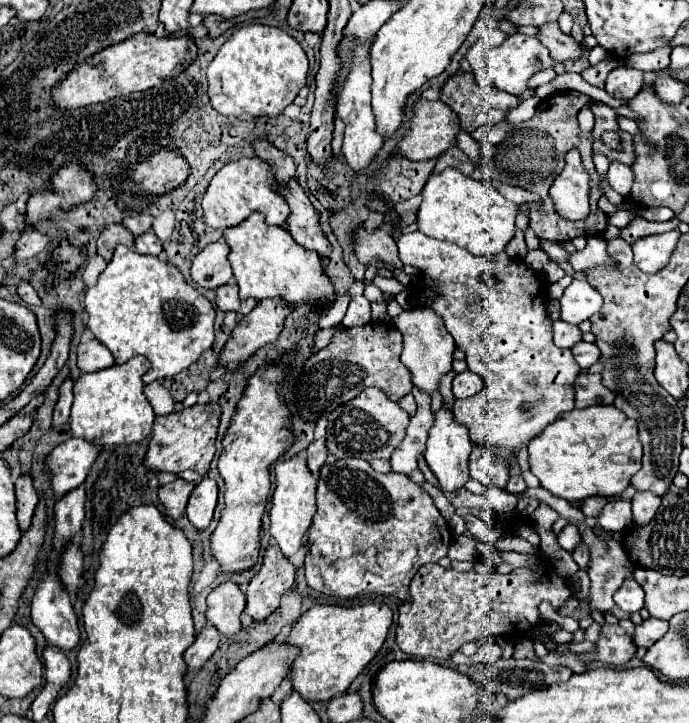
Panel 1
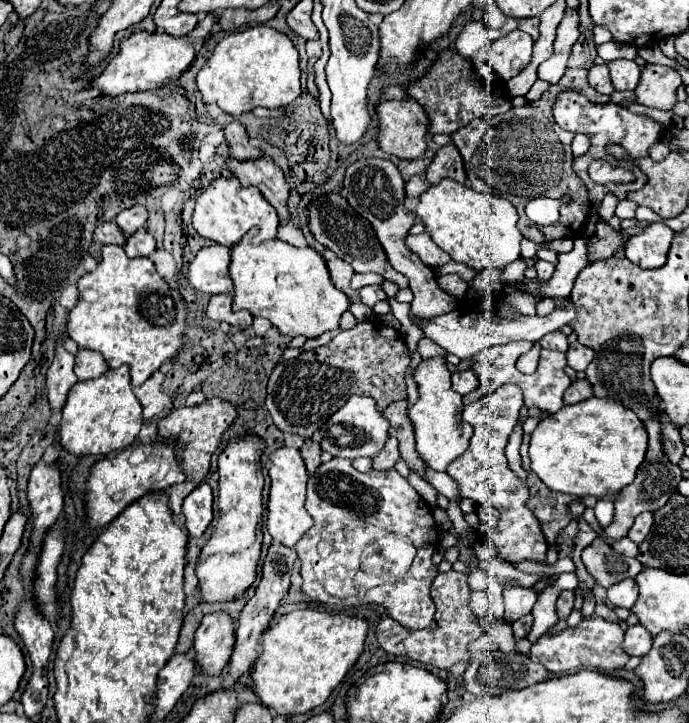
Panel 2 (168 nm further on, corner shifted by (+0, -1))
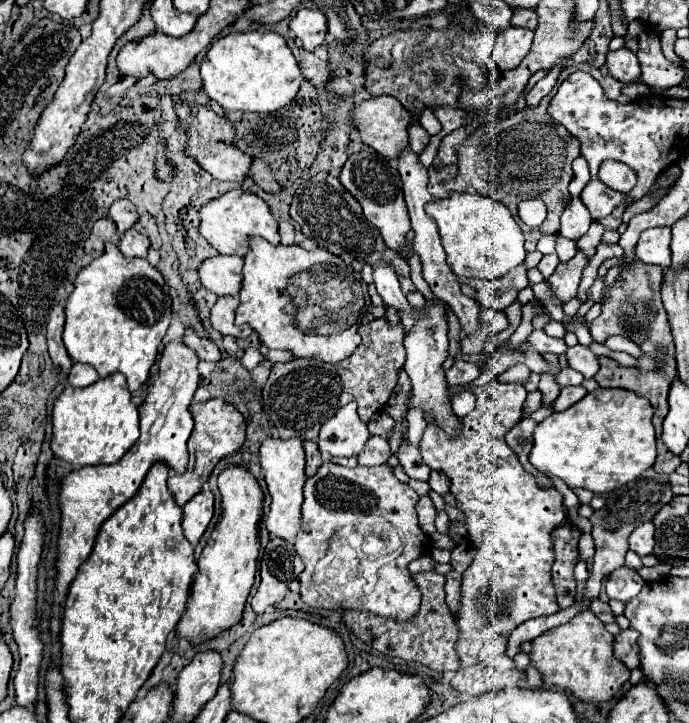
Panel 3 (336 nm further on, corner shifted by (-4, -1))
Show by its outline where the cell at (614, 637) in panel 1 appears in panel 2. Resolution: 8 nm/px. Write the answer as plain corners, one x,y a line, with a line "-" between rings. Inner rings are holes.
597,614
585,616
575,628
565,628
561,632
547,632
531,646
531,660
543,664
551,674
573,674
579,670
597,670
597,672
613,672
627,664
629,656
621,650
623,630
619,624
607,622

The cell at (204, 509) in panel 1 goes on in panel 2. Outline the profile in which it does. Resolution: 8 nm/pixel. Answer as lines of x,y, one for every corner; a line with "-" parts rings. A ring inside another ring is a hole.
207,482
199,484
185,498
183,516
185,516
185,528
187,528
189,536
201,538
201,534
205,532
205,528
209,526
209,522
213,518
211,506
213,506
213,494
211,494
211,486

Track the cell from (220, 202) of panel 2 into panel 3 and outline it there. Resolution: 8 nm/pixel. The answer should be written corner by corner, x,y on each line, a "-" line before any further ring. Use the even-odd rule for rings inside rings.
241,188
229,190
223,196
209,200
207,204
201,206
199,210
199,234
219,252
219,254
235,254
235,256
245,256
249,250
247,246
247,236
261,236
269,240
271,244
279,244
279,234
277,234
277,220
271,216
269,206
253,192
245,192

